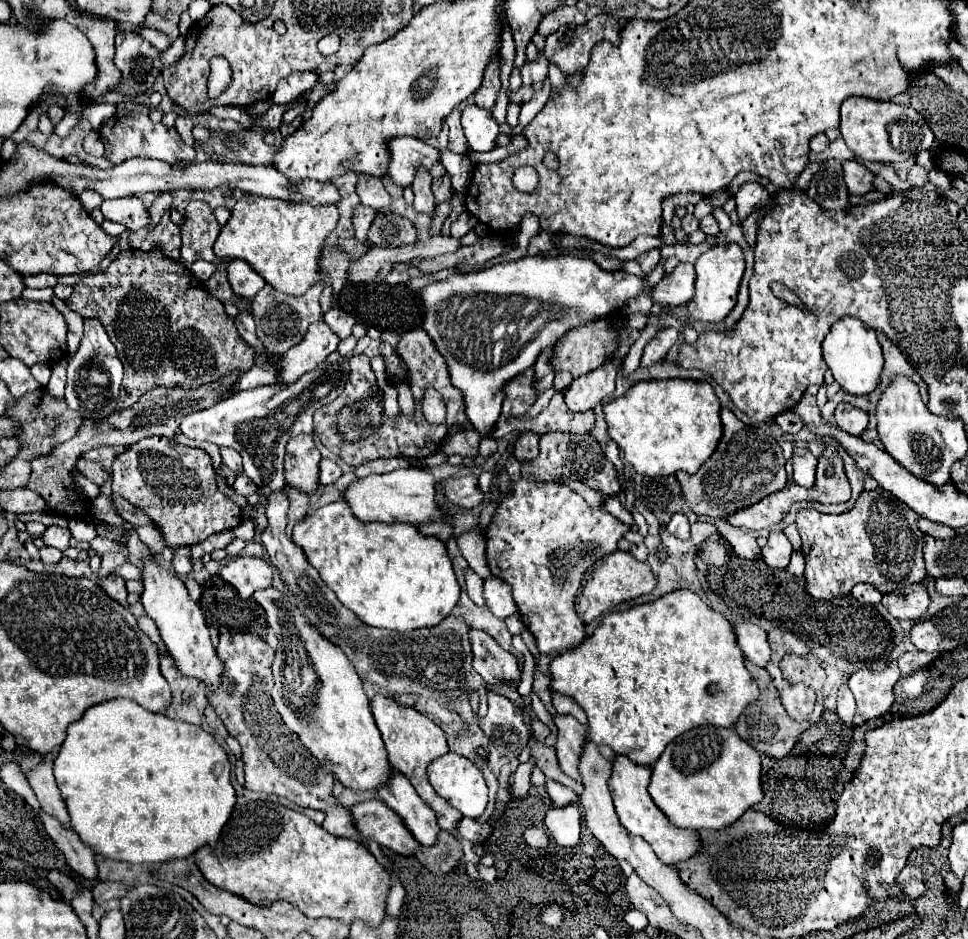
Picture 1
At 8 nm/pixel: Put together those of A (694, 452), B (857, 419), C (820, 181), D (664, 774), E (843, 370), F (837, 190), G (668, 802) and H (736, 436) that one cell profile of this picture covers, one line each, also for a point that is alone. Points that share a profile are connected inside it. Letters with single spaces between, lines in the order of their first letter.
A
B
C F
D G
E
H

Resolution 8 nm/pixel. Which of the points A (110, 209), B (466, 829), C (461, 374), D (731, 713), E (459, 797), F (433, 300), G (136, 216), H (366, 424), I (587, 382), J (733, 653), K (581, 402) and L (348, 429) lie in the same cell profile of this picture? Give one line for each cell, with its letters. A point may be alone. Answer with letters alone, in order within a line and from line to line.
A G
B
C F
D J
E
H L
I K

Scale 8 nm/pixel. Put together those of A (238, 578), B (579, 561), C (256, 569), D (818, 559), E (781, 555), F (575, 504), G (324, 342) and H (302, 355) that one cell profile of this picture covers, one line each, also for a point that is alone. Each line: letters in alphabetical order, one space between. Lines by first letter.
A C
B F
D
E
G H

